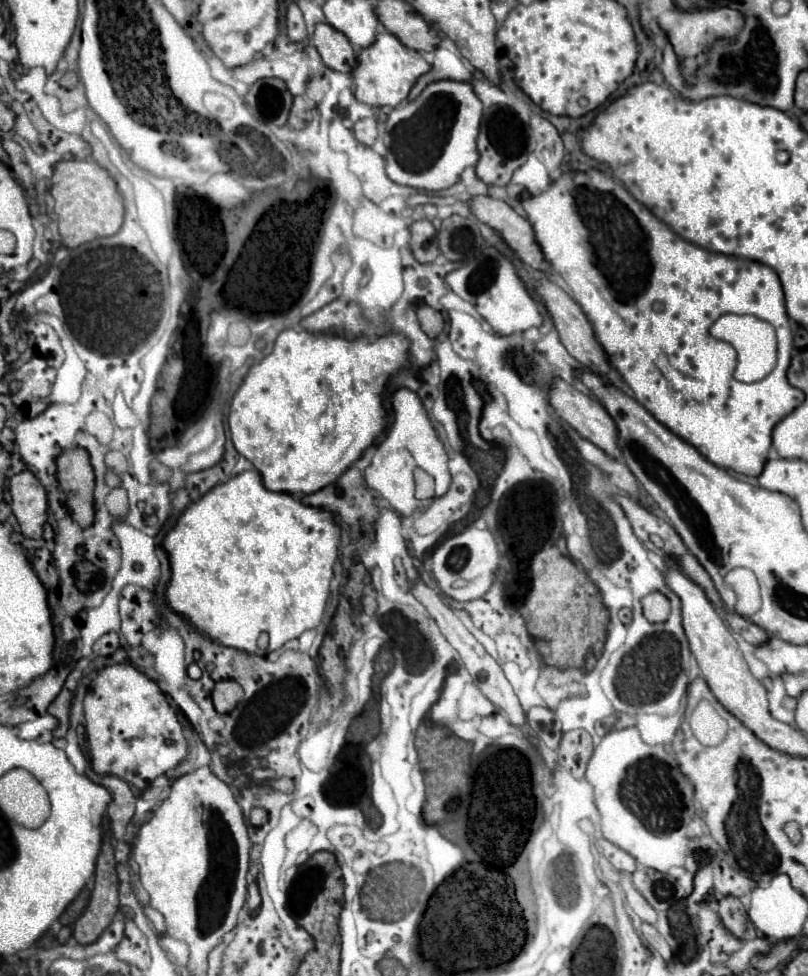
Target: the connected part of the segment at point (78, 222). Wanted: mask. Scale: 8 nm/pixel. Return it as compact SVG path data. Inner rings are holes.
M59 161L51 177L51 195L55 201L55 215L61 233L61 243L75 249L95 237L115 235L123 223L123 199L111 175L95 161Z

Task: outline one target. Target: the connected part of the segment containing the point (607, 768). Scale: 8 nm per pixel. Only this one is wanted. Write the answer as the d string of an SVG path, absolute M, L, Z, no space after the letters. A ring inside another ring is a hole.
M635 727L609 731L595 747L585 777L593 785L605 839L627 851L643 867L669 871L685 863L689 839L681 827L689 825L697 809L693 785L677 769L673 753L643 743Z

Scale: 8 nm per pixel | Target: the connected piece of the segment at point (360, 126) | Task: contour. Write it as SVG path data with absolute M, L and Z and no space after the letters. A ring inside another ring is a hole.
M369 117L369 119L357 121L353 127L353 133L363 145L373 145L377 139L377 119Z

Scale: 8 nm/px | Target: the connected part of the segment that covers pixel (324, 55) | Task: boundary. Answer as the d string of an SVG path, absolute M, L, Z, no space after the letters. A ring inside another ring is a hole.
M317 23L313 43L327 67L341 73L351 73L353 65L357 63L357 55L343 33L333 29L329 23Z

